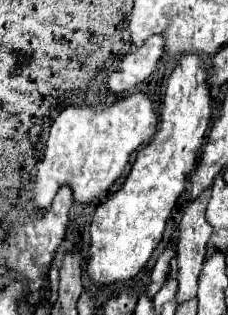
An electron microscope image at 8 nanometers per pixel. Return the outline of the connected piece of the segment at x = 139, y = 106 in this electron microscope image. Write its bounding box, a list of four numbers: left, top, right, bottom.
[36,92,158,208]

